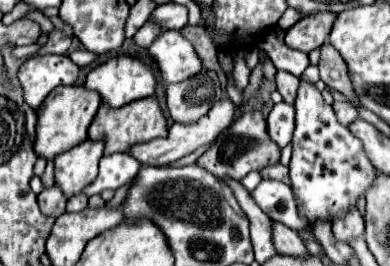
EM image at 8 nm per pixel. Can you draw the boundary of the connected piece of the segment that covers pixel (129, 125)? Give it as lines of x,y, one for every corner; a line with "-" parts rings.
154,96
126,104
124,108
104,108
100,106
90,128
88,128
88,138
90,140
102,140
104,142
104,154
114,154
114,152
128,152
134,144
142,144
142,142
150,142
154,138
166,136
168,134
168,126
166,126
166,118
162,114
162,108
158,106
158,100

